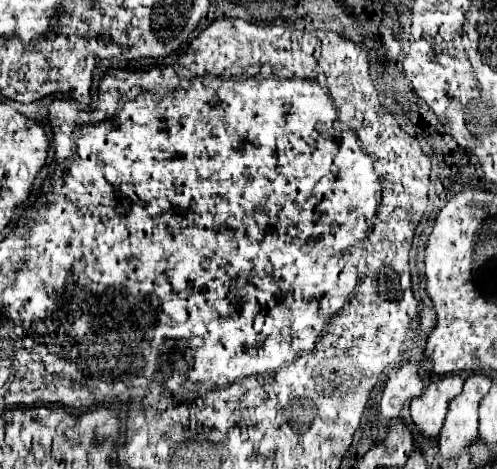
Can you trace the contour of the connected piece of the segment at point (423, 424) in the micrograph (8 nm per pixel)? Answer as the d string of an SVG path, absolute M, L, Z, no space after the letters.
M442 376L430 382L430 386L410 402L410 416L414 428L428 440L436 440L444 424L448 402L462 392L462 376Z

